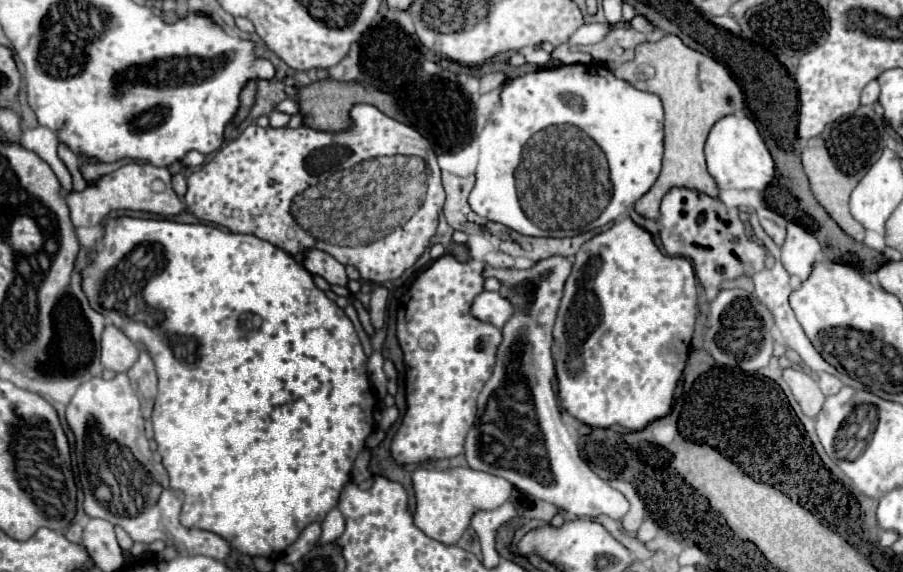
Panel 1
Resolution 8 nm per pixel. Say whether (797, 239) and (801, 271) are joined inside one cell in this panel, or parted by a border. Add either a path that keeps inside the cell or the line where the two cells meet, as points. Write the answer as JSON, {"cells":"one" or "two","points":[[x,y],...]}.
{"cells":"one","points":[[796,255]]}

